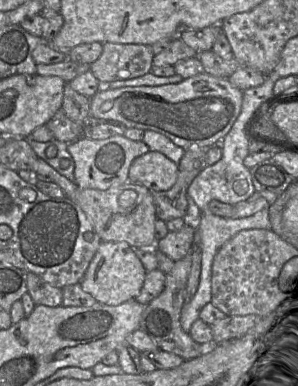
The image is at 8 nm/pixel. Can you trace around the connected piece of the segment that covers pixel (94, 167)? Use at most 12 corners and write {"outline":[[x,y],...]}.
{"outline":[[123,135],[68,143],[78,189],[128,182],[150,151]]}

